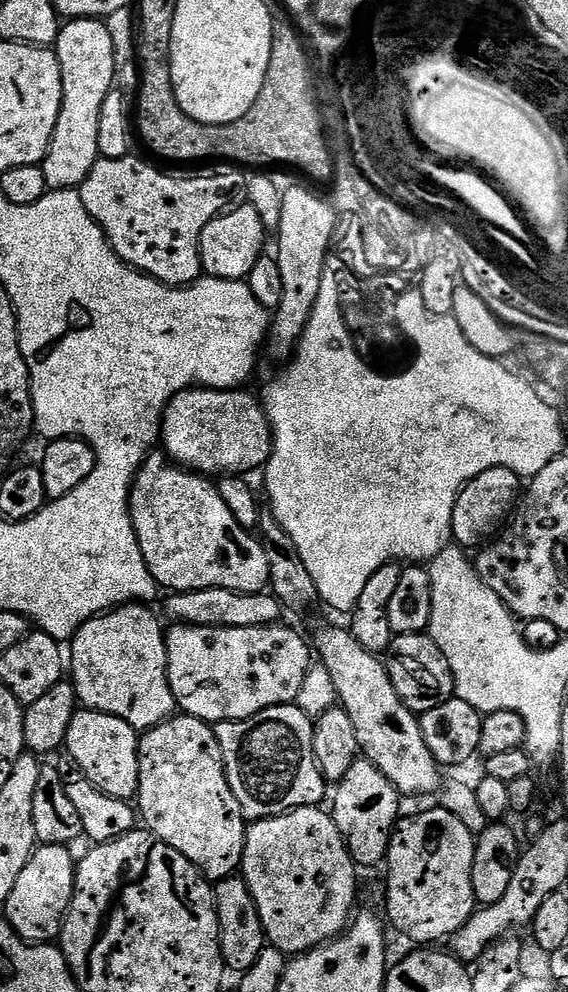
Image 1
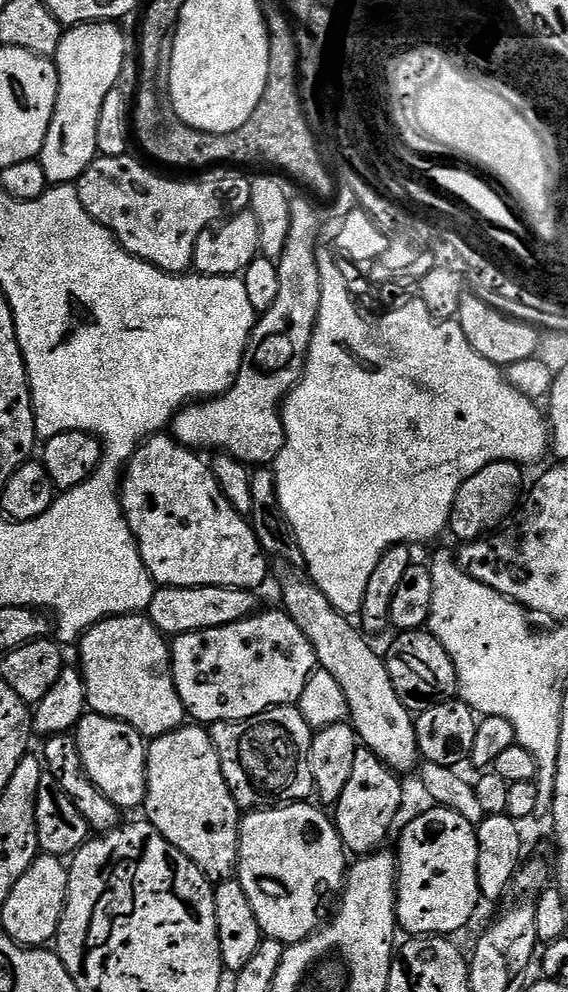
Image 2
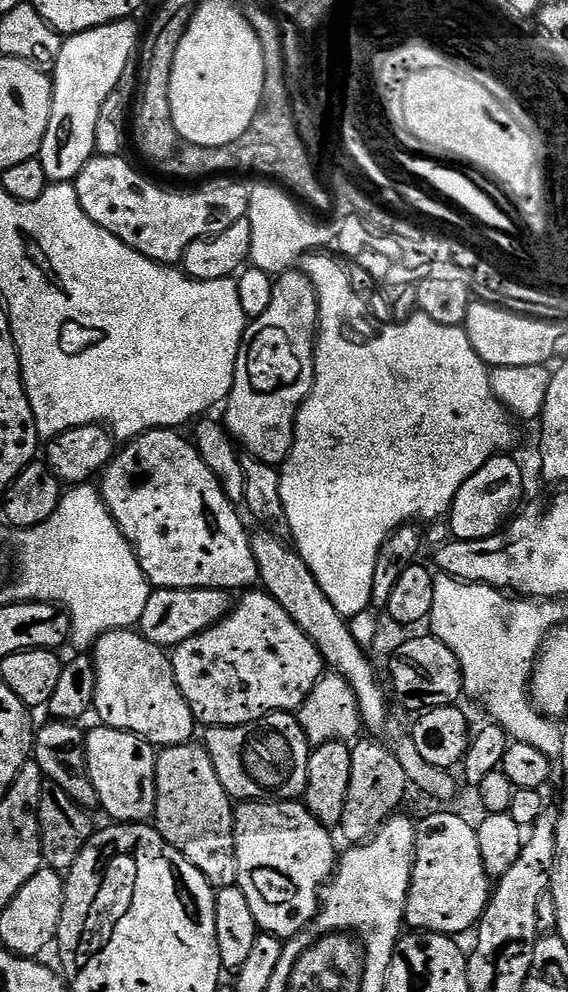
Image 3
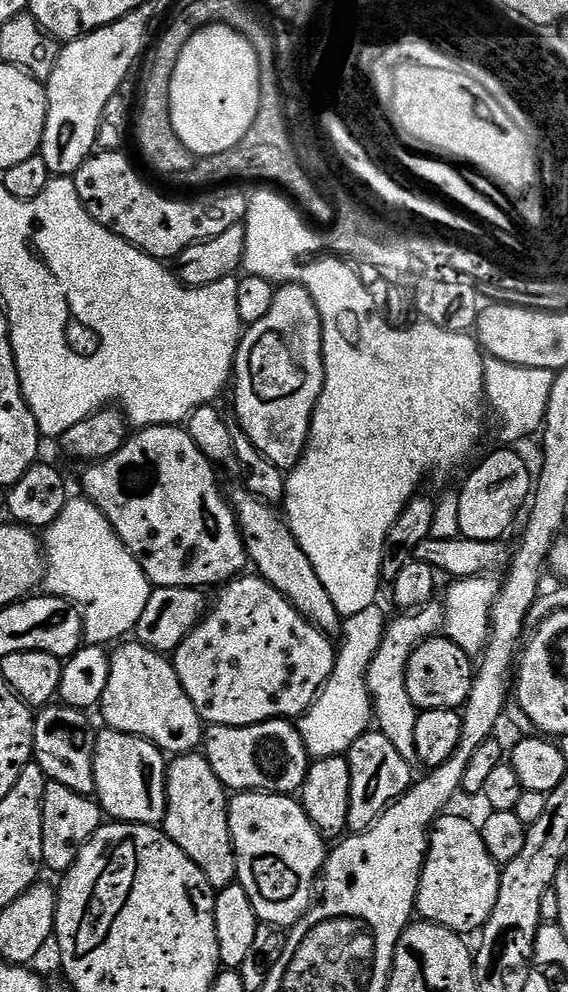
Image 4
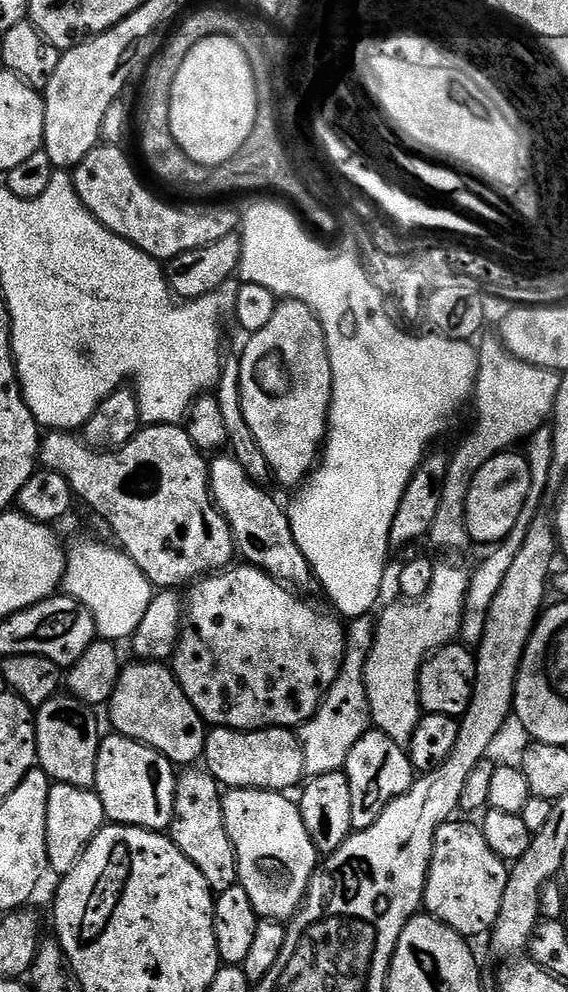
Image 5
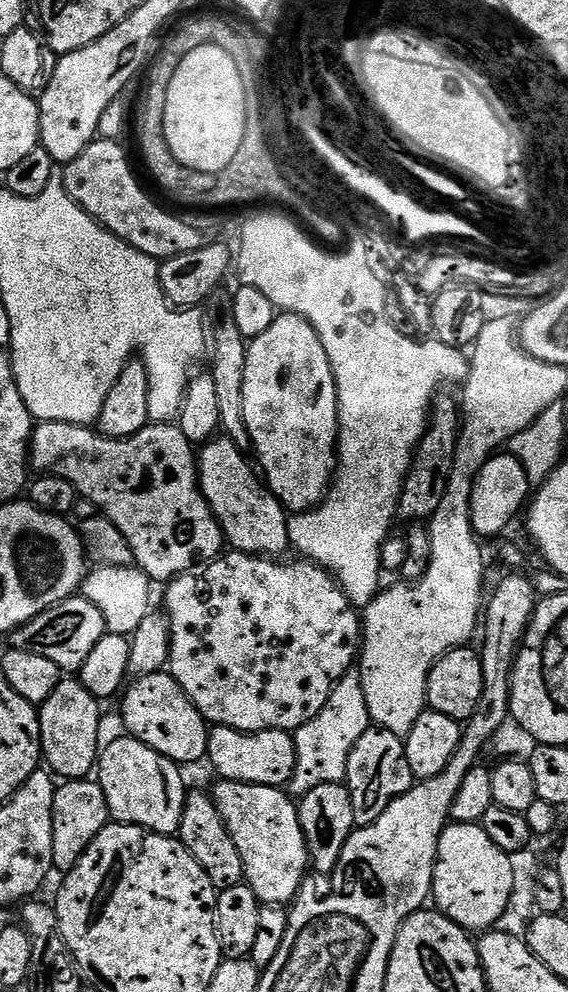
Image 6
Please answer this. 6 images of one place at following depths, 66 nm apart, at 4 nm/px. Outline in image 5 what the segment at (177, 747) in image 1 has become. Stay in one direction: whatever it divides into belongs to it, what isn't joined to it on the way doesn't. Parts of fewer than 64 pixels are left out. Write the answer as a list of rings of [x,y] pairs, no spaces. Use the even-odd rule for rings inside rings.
[[[196,770],[181,771],[176,781],[174,818],[172,819],[170,835],[172,841],[178,846],[178,850],[182,850],[182,854],[186,854],[186,858],[190,858],[190,862],[194,862],[194,866],[198,866],[198,874],[202,874],[202,878],[206,878],[206,882],[212,887],[213,893],[219,894],[237,887],[238,866],[236,865],[236,851],[230,842],[230,834],[226,834],[221,785],[217,784],[215,778],[209,776],[207,771],[192,771]]]

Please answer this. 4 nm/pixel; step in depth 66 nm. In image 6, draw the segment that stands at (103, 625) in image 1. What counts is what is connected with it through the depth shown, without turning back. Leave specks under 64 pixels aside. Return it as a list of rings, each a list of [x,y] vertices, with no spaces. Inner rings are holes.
[[[167,671],[151,672],[137,676],[123,689],[124,701],[120,704],[120,716],[124,719],[123,731],[141,740],[159,756],[173,760],[175,764],[187,766],[203,761],[208,755],[210,725],[201,712],[190,702],[190,698],[178,686],[178,682]]]

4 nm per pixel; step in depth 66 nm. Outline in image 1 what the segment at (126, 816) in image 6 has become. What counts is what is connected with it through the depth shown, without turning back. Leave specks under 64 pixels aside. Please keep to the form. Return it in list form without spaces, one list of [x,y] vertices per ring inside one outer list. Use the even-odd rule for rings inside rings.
[[[92,708],[77,710],[70,722],[70,730],[66,730],[64,748],[71,763],[86,774],[88,781],[102,794],[110,794],[110,798],[131,801],[136,795],[138,786],[138,746],[140,736],[137,729],[131,728],[122,718],[114,718],[114,714],[95,712]]]

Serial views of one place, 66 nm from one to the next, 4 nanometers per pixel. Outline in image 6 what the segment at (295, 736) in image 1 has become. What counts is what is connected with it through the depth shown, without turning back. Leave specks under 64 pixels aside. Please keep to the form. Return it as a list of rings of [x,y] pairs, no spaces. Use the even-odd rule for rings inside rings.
[[[216,726],[208,734],[206,760],[216,767],[220,780],[280,788],[287,785],[296,769],[296,742],[293,733],[282,730],[239,732],[233,728]]]

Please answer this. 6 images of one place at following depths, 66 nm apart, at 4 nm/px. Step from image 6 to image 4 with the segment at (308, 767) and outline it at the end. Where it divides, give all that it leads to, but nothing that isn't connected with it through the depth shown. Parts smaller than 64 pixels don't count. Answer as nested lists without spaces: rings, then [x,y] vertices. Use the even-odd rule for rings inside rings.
[[[374,603],[358,614],[343,617],[338,633],[334,670],[327,682],[321,686],[314,702],[298,718],[300,737],[312,760],[347,754],[354,742],[358,742],[358,738],[362,738],[362,734],[366,734],[373,727],[368,667],[374,654],[378,654],[378,646],[382,646],[384,629],[388,627],[389,621],[389,617],[384,616],[380,607],[379,603]]]

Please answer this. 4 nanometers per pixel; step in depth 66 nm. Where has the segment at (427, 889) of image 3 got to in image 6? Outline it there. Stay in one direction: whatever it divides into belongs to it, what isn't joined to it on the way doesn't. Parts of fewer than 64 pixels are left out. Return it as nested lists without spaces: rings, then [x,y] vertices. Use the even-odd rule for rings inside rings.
[[[449,823],[438,842],[436,869],[432,879],[431,899],[434,901],[435,911],[472,934],[483,934],[495,929],[516,888],[516,868],[512,865],[512,860],[509,853],[494,846],[483,823]]]

